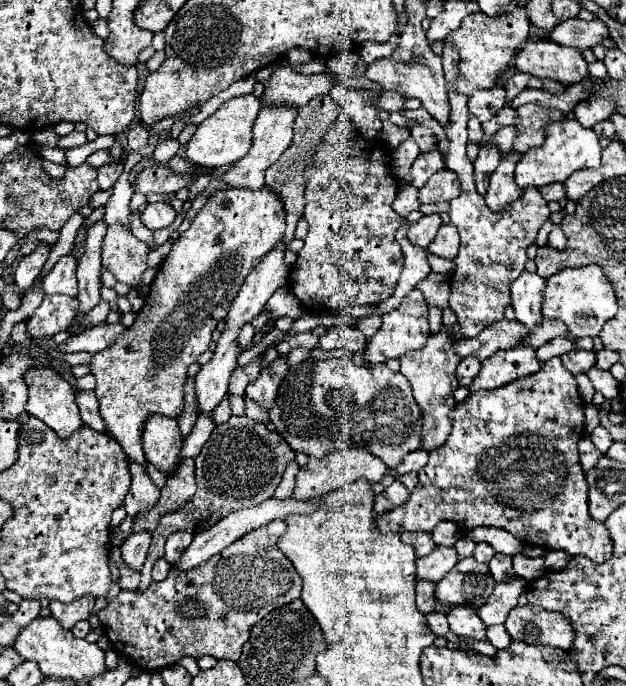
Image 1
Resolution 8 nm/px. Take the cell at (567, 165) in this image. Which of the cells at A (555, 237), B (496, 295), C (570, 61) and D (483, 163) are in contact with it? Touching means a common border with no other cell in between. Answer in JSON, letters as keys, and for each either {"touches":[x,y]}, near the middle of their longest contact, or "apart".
{"A":"apart","B":{"touches":[529,185]},"C":"apart","D":"apart"}

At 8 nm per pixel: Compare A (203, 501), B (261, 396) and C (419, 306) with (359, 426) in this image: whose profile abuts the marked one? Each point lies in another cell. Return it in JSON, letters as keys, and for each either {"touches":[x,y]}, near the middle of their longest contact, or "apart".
{"A":{"touches":[285,441]},"B":{"touches":[278,390]},"C":{"touches":[373,366]}}

